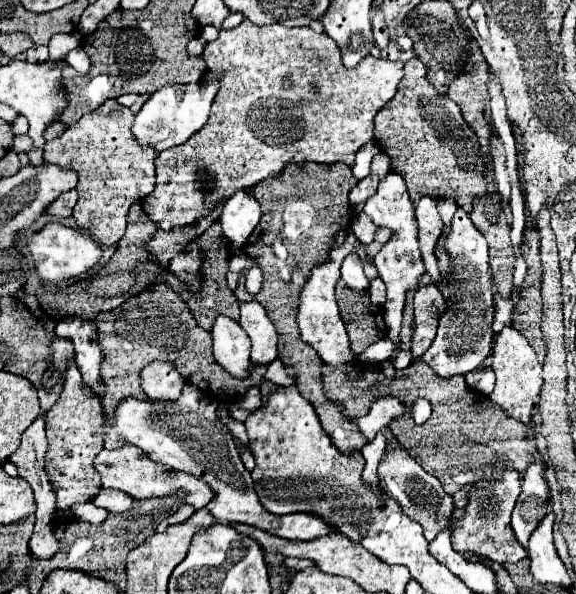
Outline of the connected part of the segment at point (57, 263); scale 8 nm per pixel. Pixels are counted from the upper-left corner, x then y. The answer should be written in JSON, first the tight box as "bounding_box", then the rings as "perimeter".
{"bounding_box":[27,223,101,283],"perimeter":[[[49,223],[49,225],[45,225],[45,229],[35,233],[31,237],[27,249],[35,261],[35,269],[37,269],[39,277],[45,283],[59,283],[63,279],[79,277],[79,275],[87,273],[91,267],[95,267],[101,257],[101,247],[89,235],[85,235],[83,231],[63,227],[59,223]]]}

